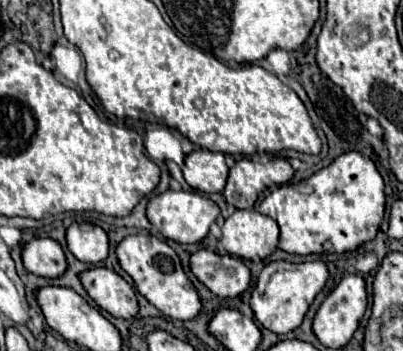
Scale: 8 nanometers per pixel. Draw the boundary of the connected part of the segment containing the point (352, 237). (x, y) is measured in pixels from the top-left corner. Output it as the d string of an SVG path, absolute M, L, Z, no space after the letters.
M348 151L312 177L276 187L260 203L260 213L280 225L280 249L286 253L324 255L354 251L372 241L384 221L384 205L384 181L376 165L360 151Z

